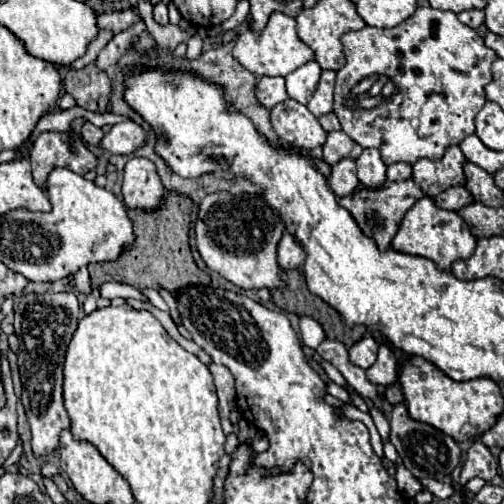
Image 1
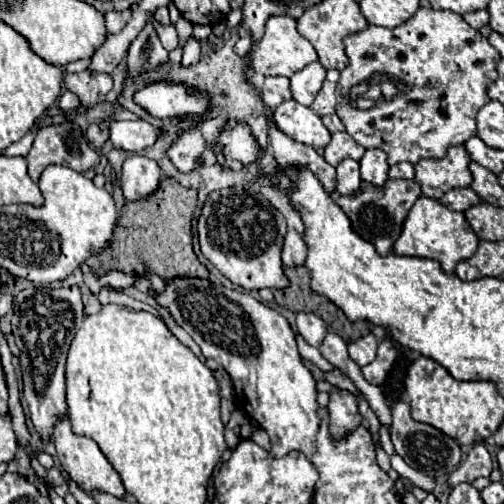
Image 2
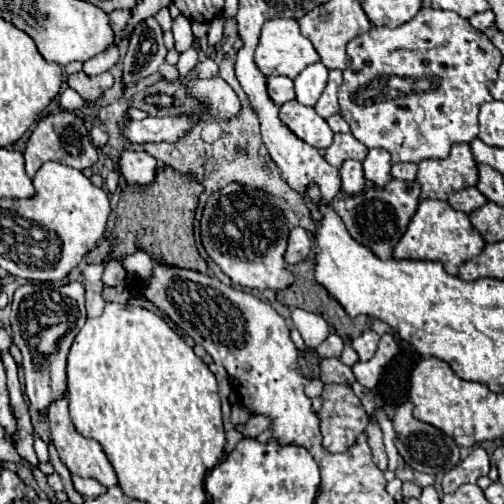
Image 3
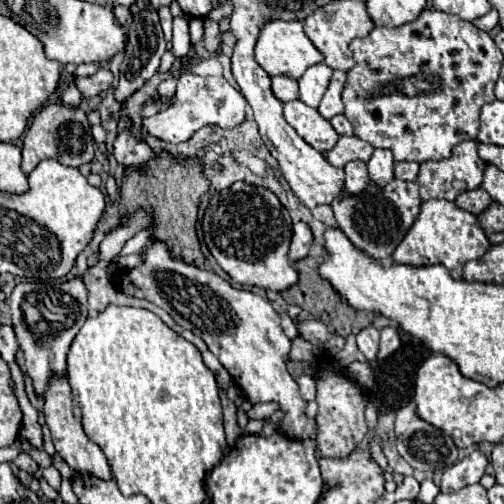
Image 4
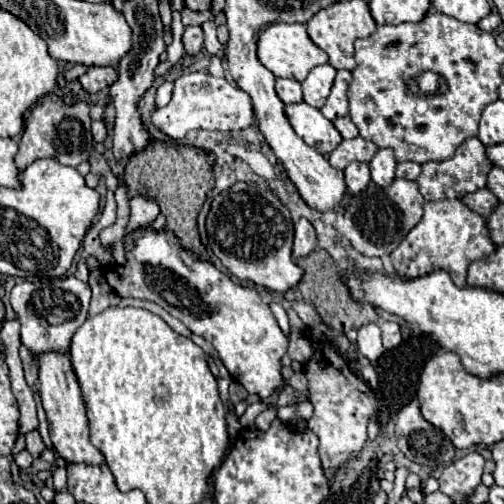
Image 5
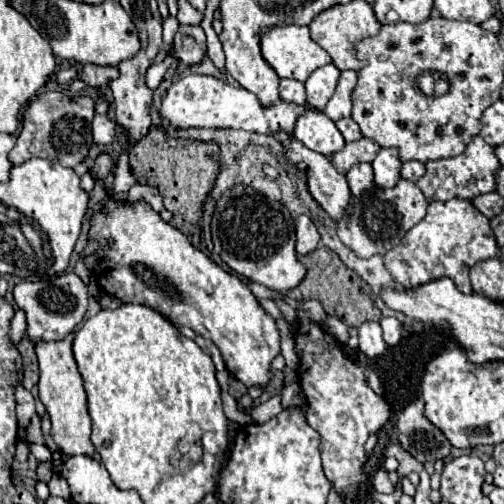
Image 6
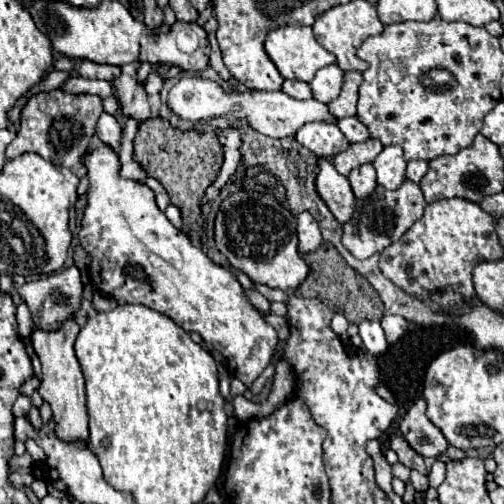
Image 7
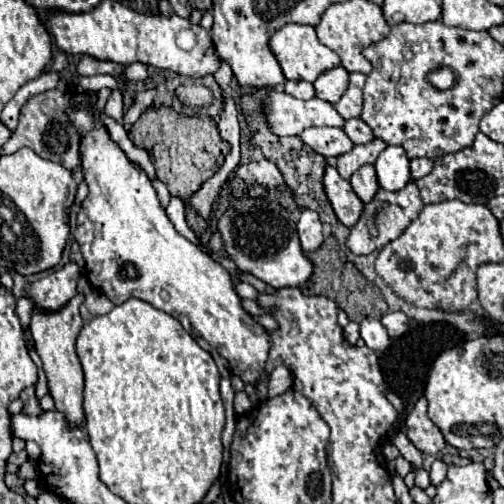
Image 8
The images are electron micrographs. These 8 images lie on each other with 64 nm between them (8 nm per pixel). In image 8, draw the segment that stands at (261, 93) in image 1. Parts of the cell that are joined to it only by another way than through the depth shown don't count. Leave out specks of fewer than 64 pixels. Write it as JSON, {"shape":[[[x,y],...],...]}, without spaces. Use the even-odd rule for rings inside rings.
{"shape":[[[296,80],[296,82],[286,82],[284,86],[284,92],[294,96],[294,98],[302,98],[302,100],[308,100],[314,96],[314,86],[310,82],[302,82],[302,80]]]}

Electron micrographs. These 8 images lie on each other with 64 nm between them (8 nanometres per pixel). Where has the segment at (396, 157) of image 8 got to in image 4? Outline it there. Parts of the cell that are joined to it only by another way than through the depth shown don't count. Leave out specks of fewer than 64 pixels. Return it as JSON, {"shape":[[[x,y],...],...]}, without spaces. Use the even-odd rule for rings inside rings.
{"shape":[[[374,150],[372,158],[368,160],[368,176],[372,182],[376,182],[378,186],[388,184],[394,174],[392,174],[392,152],[390,150]]]}

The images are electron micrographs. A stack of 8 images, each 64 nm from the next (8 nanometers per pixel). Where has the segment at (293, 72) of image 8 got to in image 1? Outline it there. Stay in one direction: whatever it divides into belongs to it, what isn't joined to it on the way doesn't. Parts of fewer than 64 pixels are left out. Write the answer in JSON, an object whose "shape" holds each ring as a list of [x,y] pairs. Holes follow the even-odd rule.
{"shape":[[[274,12],[274,14],[270,16],[270,20],[268,20],[268,24],[266,24],[264,30],[256,32],[256,30],[252,30],[252,28],[244,28],[244,30],[240,32],[240,36],[238,36],[238,40],[236,40],[234,46],[234,56],[236,56],[236,60],[238,60],[244,68],[248,68],[248,70],[250,70],[252,74],[256,74],[256,76],[286,76],[286,74],[294,72],[296,68],[300,68],[302,64],[310,62],[310,60],[314,58],[314,52],[298,38],[298,34],[296,34],[296,20],[294,20],[292,16],[286,16],[284,12]]]}

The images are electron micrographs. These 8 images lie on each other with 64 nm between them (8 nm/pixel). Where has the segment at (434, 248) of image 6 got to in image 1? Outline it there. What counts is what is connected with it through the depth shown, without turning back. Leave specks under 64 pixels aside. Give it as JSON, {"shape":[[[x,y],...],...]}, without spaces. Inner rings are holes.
{"shape":[[[424,196],[414,204],[414,208],[410,208],[406,212],[396,236],[392,238],[392,248],[398,252],[404,252],[404,254],[424,256],[424,258],[432,260],[438,268],[440,268],[440,260],[442,260],[442,270],[448,272],[454,260],[466,260],[468,256],[472,256],[472,252],[476,248],[476,238],[470,234],[470,228],[456,212],[442,210],[442,208],[434,206],[432,198]]]}

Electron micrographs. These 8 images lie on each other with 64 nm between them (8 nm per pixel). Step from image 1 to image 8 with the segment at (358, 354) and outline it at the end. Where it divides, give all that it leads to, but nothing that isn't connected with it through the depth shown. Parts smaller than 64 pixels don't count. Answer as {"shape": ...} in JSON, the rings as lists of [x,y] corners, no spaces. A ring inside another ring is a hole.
{"shape":[[[364,318],[360,322],[360,338],[366,342],[368,348],[372,348],[374,352],[384,352],[390,346],[390,338],[386,328],[382,326],[380,320],[372,320],[372,318]]]}

